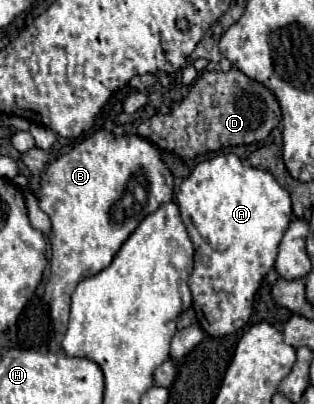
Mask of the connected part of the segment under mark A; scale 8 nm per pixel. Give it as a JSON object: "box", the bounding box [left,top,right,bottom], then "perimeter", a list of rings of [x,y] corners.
{"box":[176,153,292,335],"perimeter":[[[226,153],[198,163],[190,177],[182,181],[176,203],[180,207],[186,231],[194,243],[194,271],[188,283],[196,317],[208,335],[230,335],[250,321],[254,311],[254,295],[264,275],[274,267],[278,245],[292,221],[290,193],[278,185],[270,171],[244,165],[238,155]]]}

